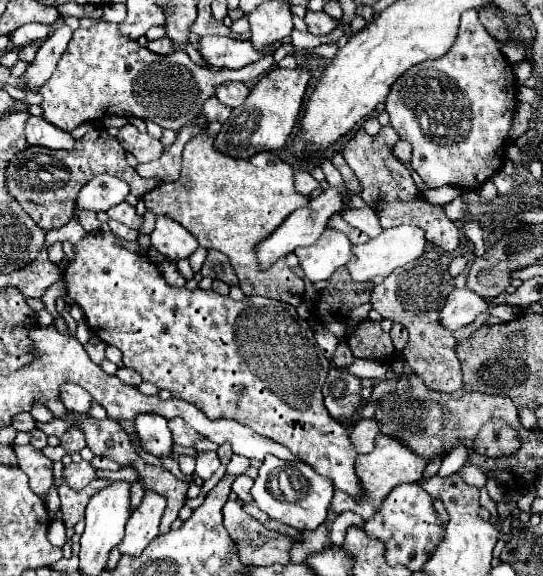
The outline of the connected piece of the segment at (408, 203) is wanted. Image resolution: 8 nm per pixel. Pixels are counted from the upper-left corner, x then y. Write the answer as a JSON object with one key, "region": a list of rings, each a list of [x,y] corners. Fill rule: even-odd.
{"region":[[[360,129],[356,133],[356,137],[346,143],[346,147],[342,151],[344,159],[350,163],[350,169],[360,179],[360,185],[362,185],[360,197],[368,203],[368,207],[372,207],[376,211],[384,229],[398,227],[402,223],[420,227],[424,231],[428,243],[432,243],[434,247],[438,247],[446,253],[452,253],[460,245],[462,231],[440,211],[440,205],[432,205],[422,199],[422,195],[418,193],[418,189],[412,181],[410,171],[396,157],[390,155],[390,149],[382,147],[376,151],[372,147],[372,141],[374,141],[374,137],[368,135],[364,129]]]}

